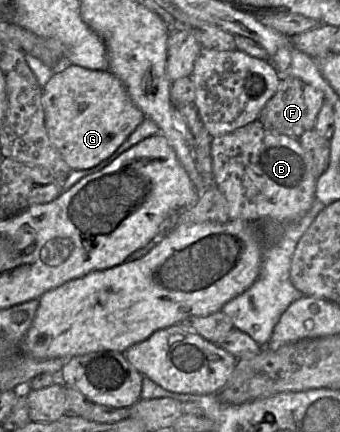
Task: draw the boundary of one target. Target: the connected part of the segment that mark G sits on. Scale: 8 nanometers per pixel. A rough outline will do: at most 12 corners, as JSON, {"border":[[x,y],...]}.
{"border":[[64,64],[42,92],[72,170],[109,158],[145,119],[108,69]]}

